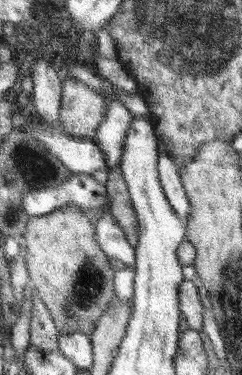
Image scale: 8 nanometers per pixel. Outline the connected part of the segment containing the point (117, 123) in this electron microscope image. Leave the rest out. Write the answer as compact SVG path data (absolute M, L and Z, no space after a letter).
M102 94L102 98L108 103L108 109L92 140L104 151L106 169L110 170L119 166L125 148L126 132L136 116L118 98L114 100L108 94Z

